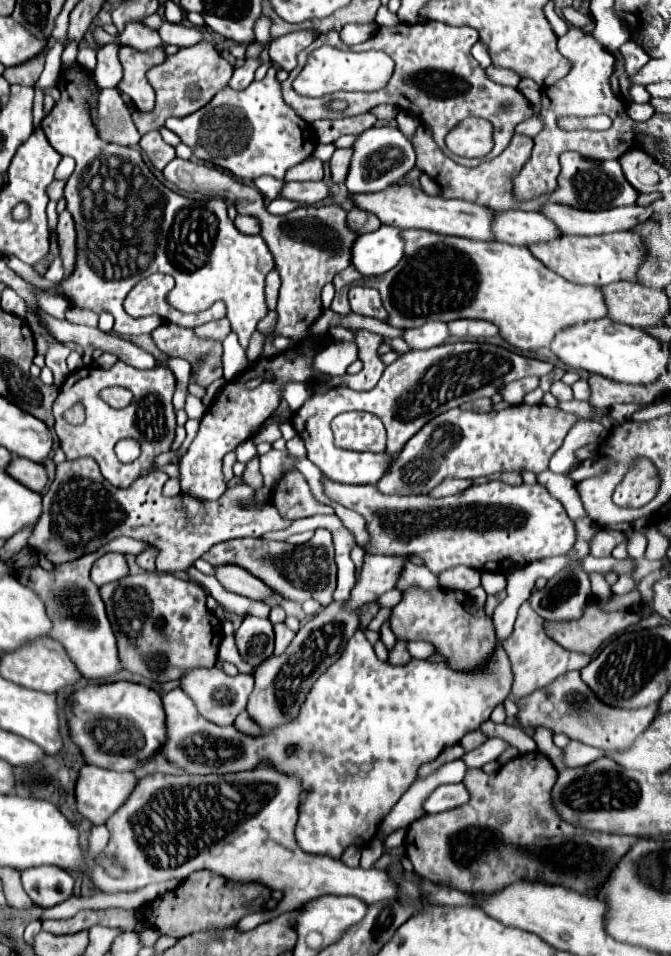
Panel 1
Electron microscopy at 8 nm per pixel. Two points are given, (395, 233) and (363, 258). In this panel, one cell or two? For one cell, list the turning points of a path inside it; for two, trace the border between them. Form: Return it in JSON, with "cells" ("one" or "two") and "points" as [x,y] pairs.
{"cells":"one","points":[[373,255]]}

